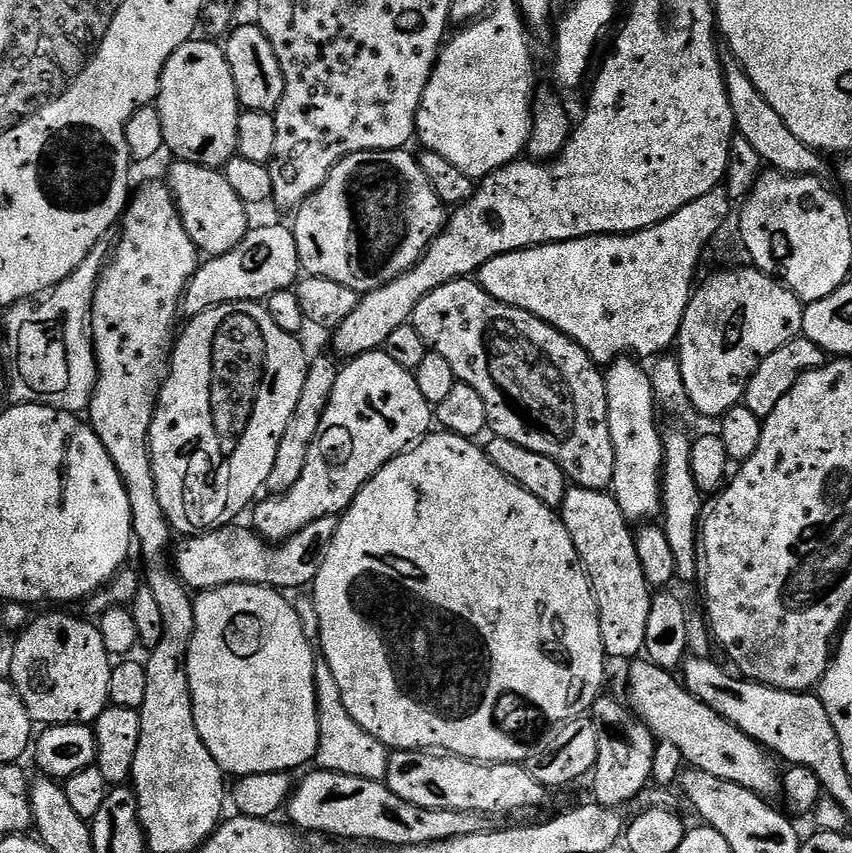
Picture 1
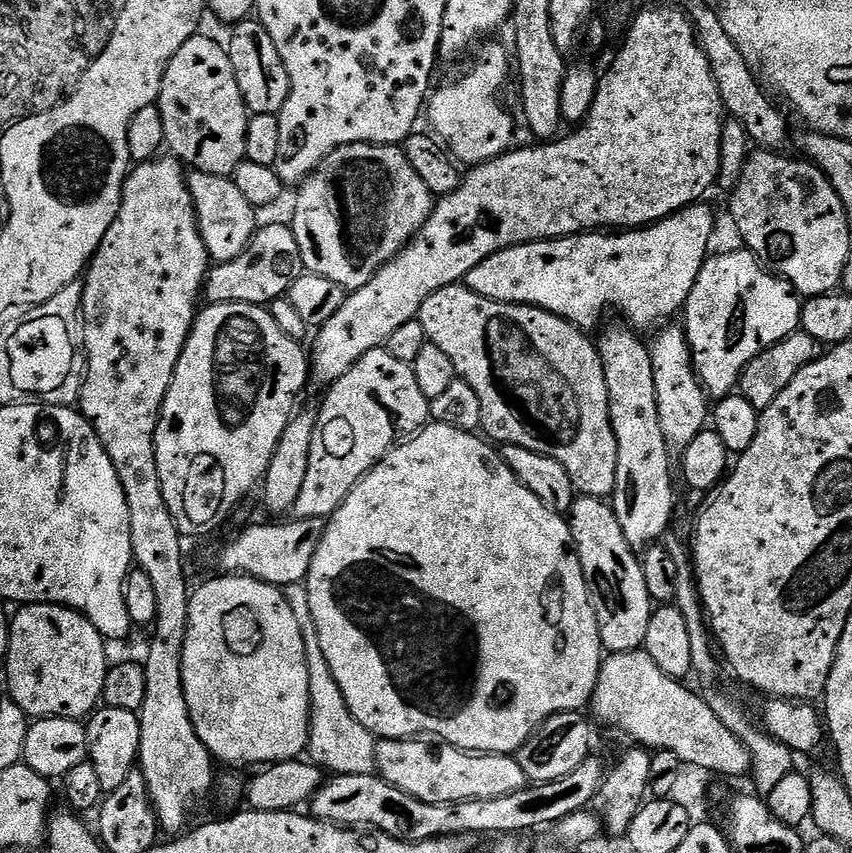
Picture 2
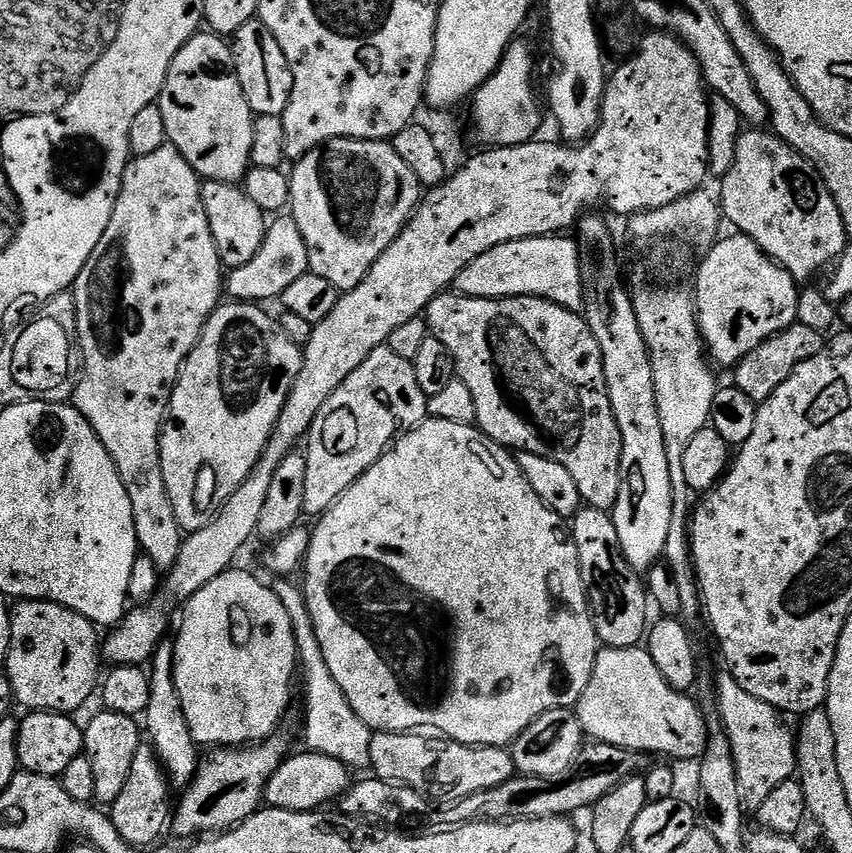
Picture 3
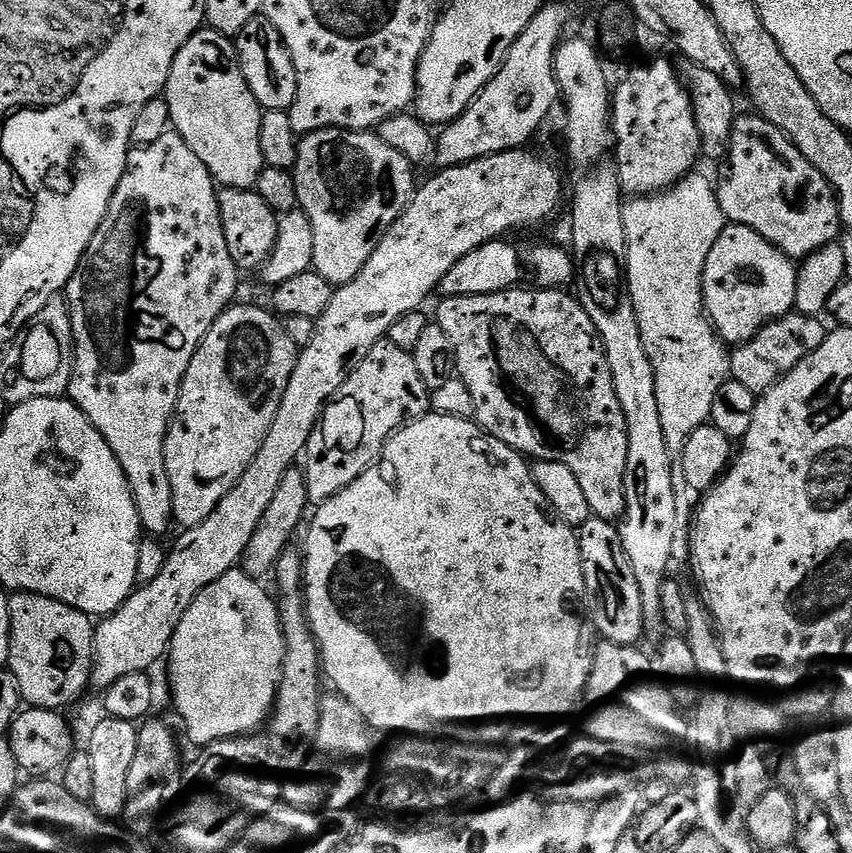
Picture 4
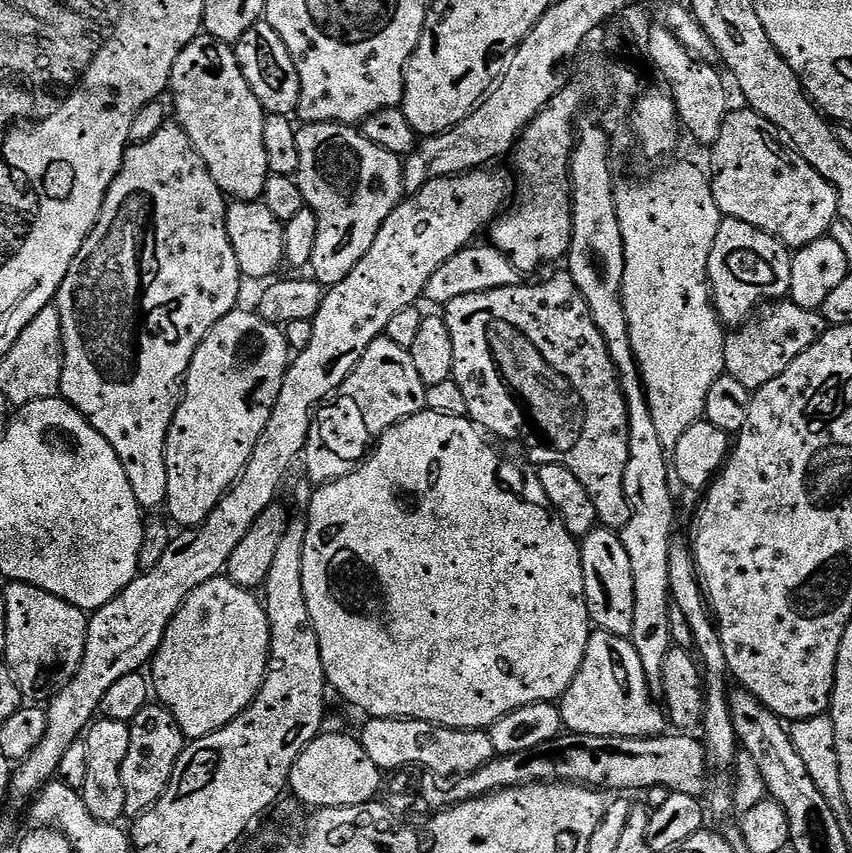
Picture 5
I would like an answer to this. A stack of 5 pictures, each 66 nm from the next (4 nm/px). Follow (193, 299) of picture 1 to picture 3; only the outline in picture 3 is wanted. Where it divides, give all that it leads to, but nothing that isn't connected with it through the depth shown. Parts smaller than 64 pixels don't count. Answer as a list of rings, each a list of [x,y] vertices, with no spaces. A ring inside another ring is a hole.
[[[280,214],[264,229],[264,241],[258,246],[258,254],[246,262],[246,266],[231,269],[226,276],[226,292],[236,302],[264,302],[283,297],[286,286],[305,276],[308,270],[306,242],[302,242],[302,230],[291,214]]]

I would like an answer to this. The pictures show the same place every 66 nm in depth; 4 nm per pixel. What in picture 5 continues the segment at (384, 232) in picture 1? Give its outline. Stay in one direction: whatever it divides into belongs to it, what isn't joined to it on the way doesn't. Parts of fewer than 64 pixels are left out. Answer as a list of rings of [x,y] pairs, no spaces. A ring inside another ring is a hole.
[[[304,124],[297,127],[296,137],[300,165],[294,179],[302,190],[306,207],[318,218],[318,238],[314,242],[310,272],[317,284],[331,286],[342,282],[342,278],[346,278],[346,274],[350,274],[350,270],[366,258],[366,250],[374,246],[374,238],[378,238],[382,222],[386,222],[400,201],[405,199],[404,165],[401,157],[390,150],[382,150],[382,146],[374,146],[374,142],[370,142],[370,138],[366,138],[356,126]]]

